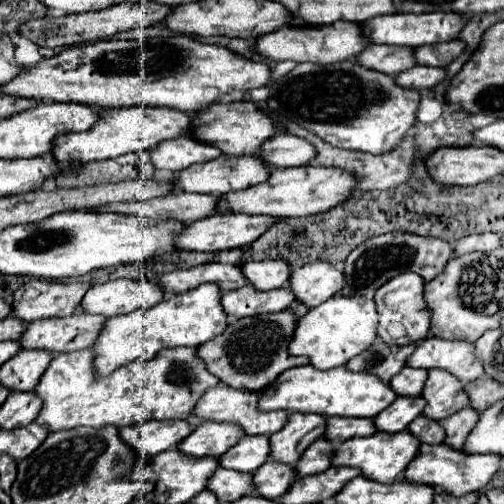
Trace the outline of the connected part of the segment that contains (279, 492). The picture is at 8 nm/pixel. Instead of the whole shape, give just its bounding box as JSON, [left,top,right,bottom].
[253,461,297,501]

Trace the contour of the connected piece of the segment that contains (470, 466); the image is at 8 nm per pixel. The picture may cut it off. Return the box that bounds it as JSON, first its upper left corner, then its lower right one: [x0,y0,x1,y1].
[405,443,501,495]

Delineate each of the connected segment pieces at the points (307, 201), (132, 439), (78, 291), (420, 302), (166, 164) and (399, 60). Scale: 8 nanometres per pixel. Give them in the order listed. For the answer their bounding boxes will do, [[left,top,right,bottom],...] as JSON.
[[217,167,353,219],[121,421,191,457],[13,279,93,323],[375,273,431,345],[149,135,221,171],[355,45,415,75]]

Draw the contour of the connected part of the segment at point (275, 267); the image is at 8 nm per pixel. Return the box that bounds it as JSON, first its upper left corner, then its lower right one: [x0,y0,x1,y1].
[243,261,291,291]

